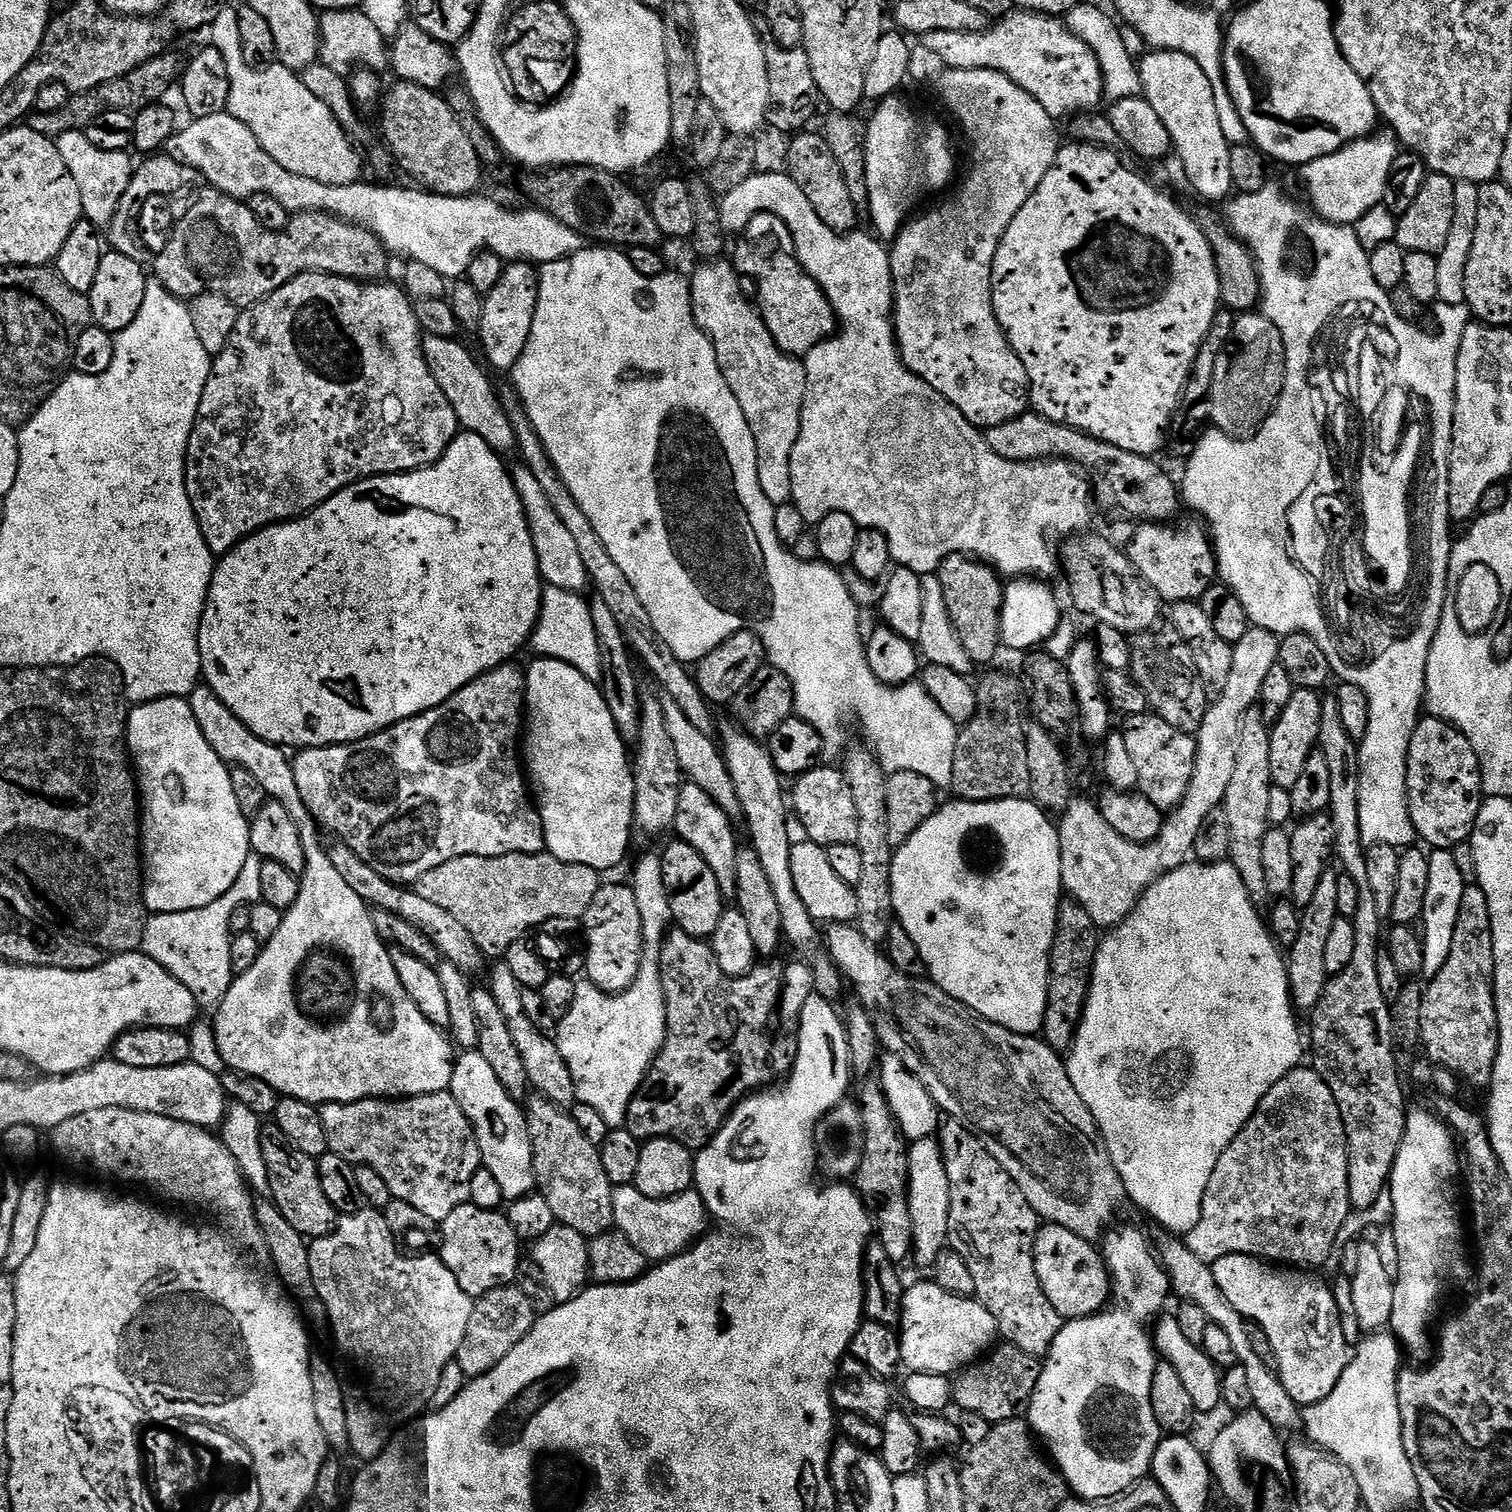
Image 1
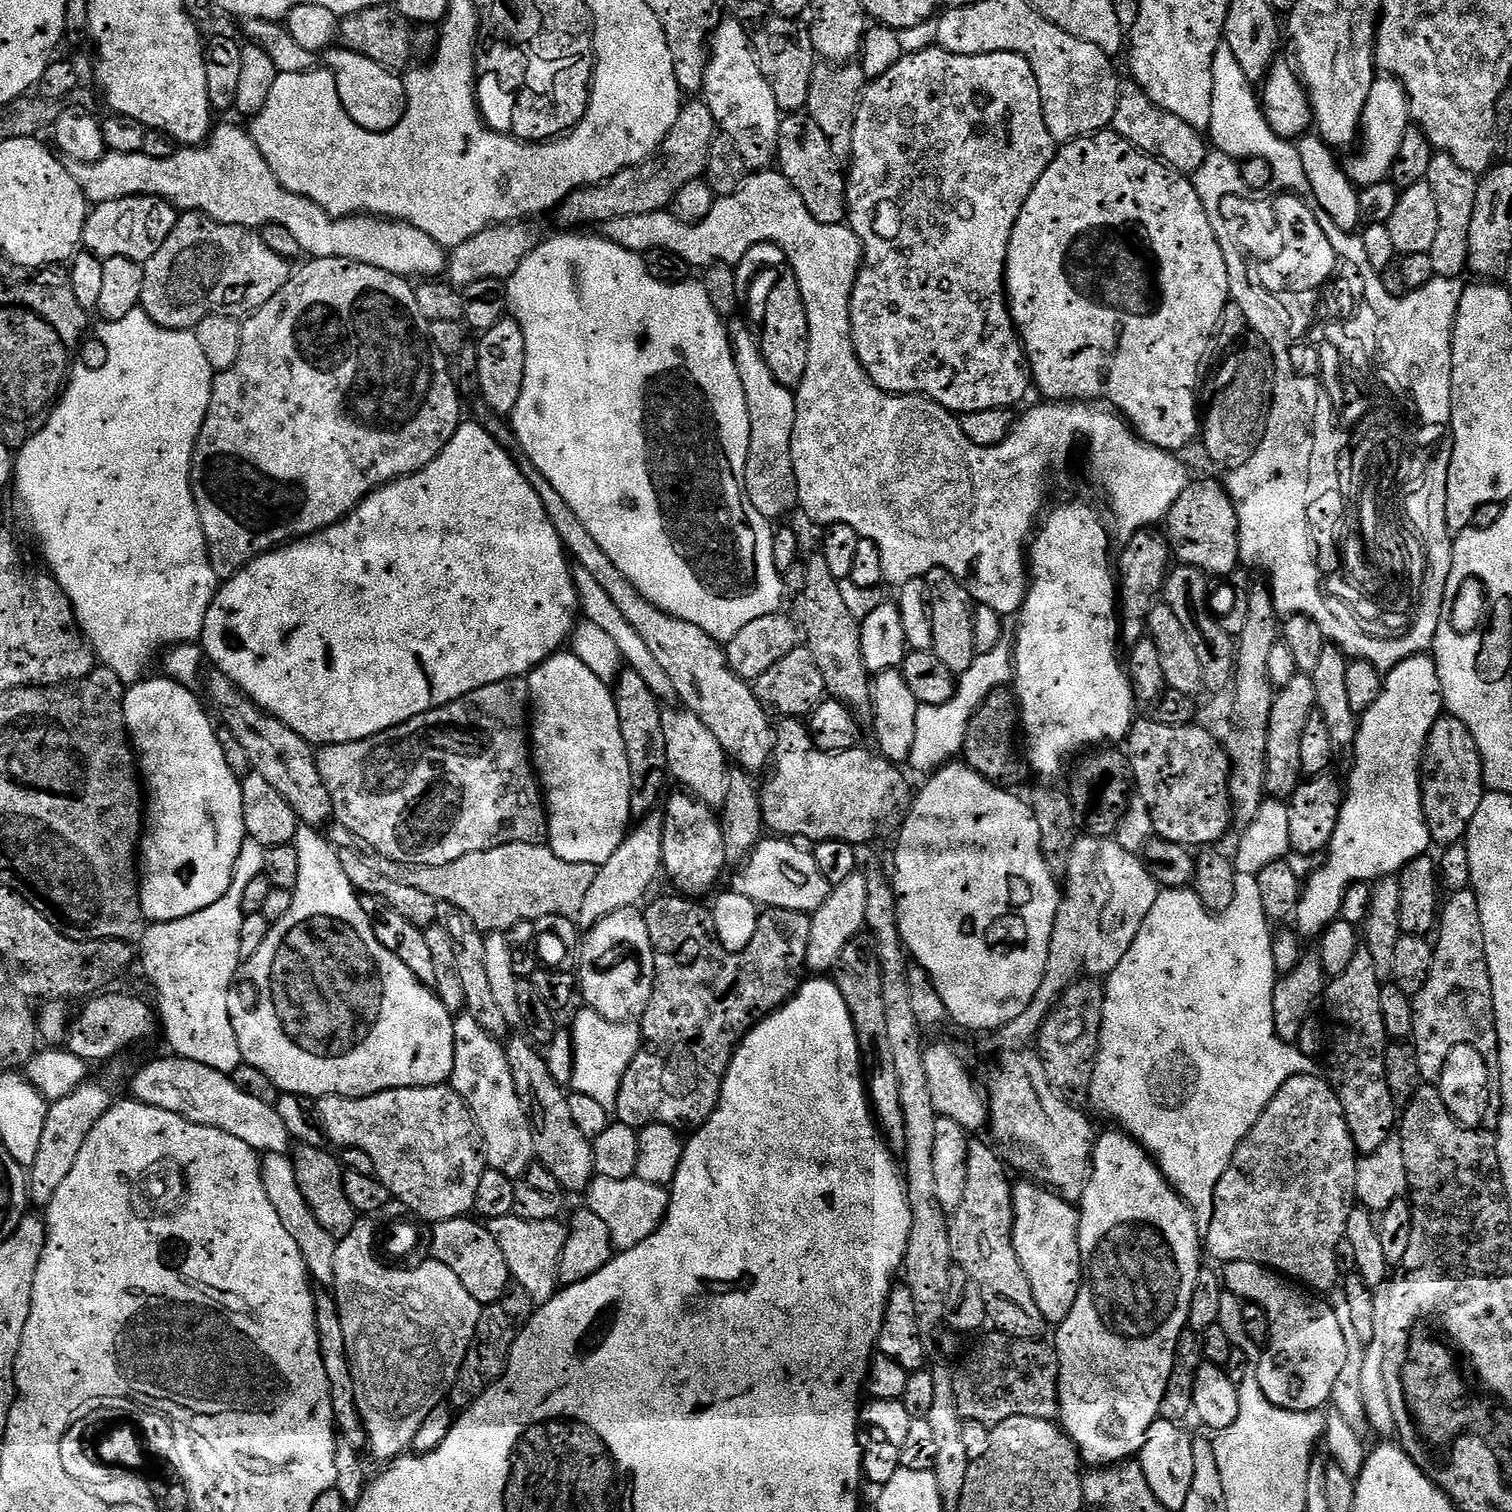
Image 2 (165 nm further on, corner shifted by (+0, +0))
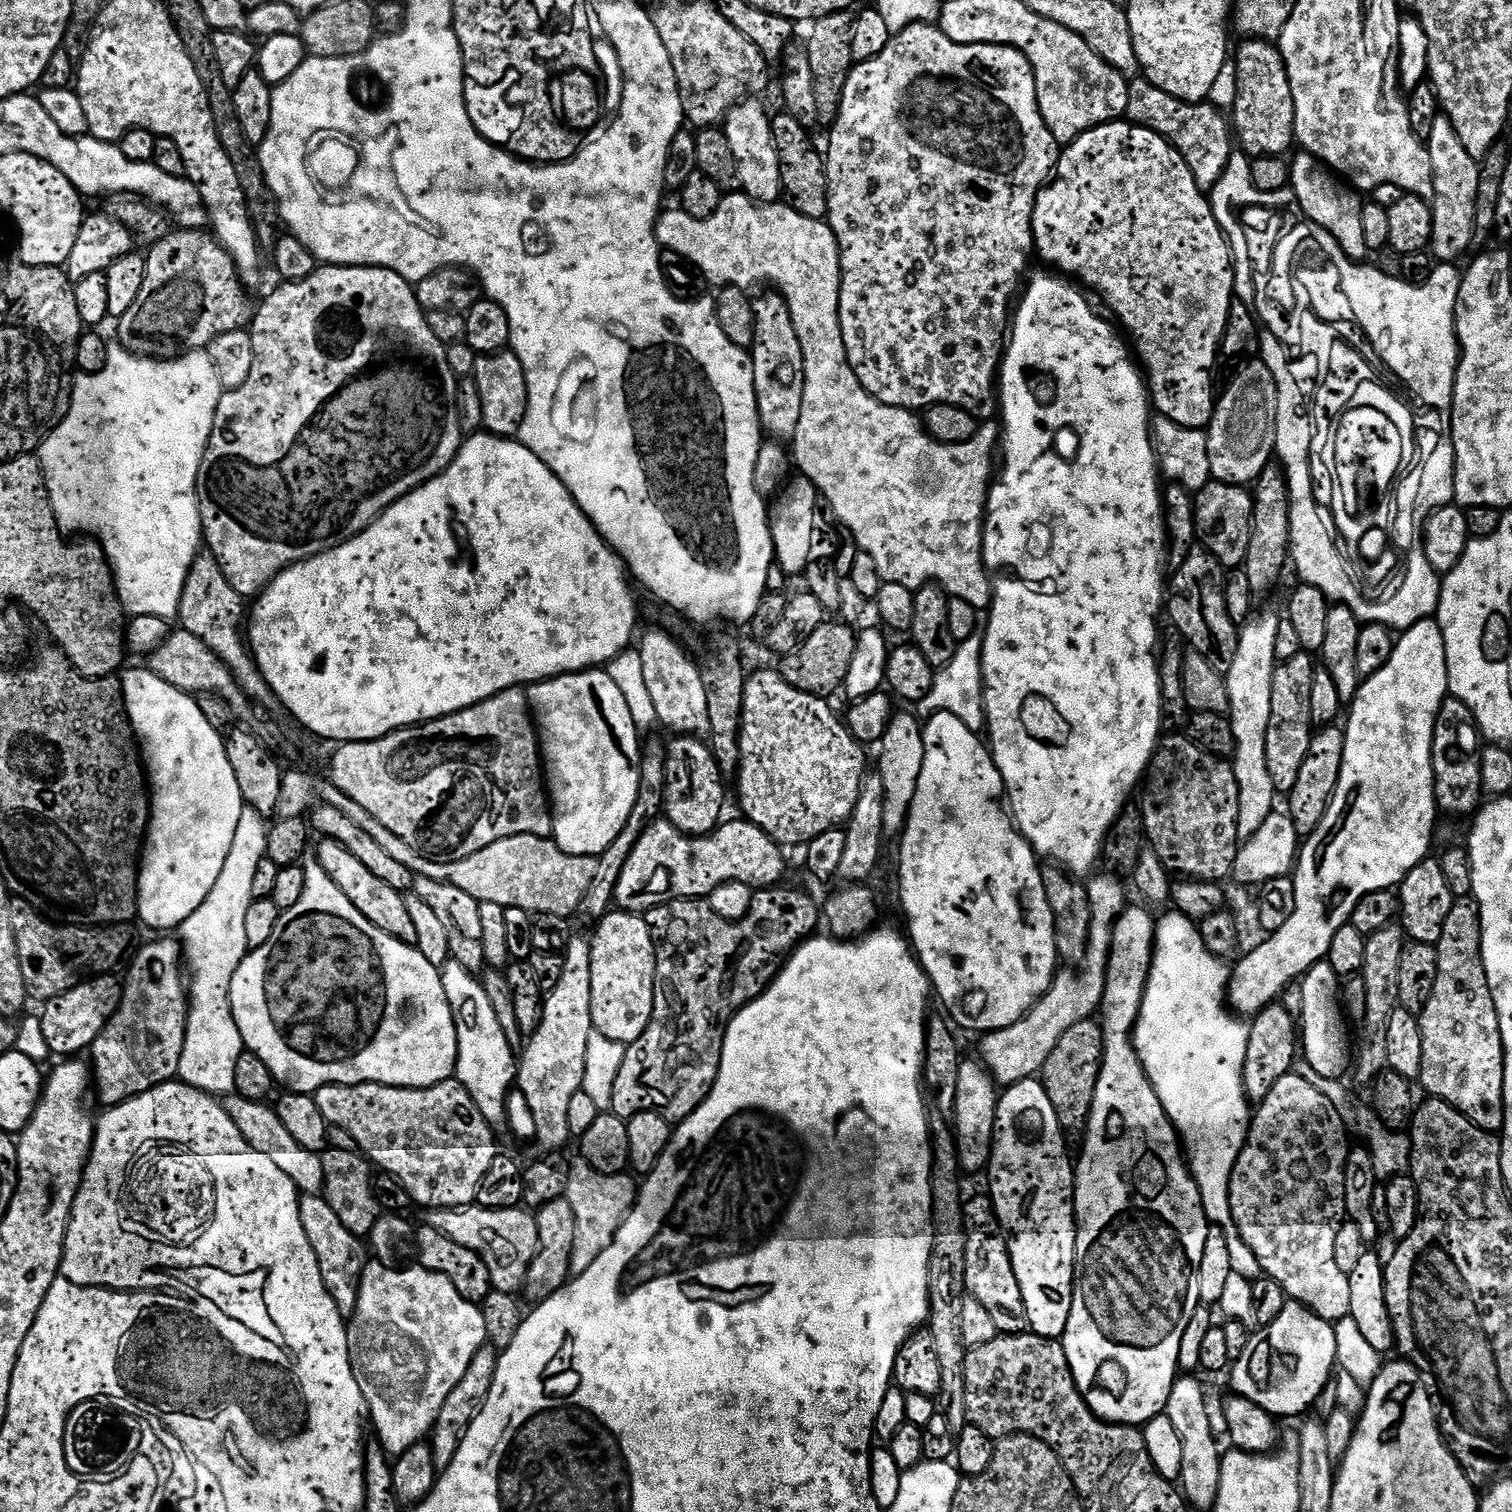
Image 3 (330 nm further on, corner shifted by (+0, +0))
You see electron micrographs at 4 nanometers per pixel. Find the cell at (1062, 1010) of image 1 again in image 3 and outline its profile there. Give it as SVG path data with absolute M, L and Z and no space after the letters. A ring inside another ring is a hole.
M1095 1019L1070 1026L1070 1030L1062 1034L1058 1046L1054 1046L1050 1058L1046 1058L1042 1083L1050 1098L1050 1106L1054 1106L1054 1114L1058 1114L1060 1129L1069 1145L1080 1146L1084 1143L1084 1135L1088 1132L1088 1115L1094 1102L1094 1090L1098 1086L1100 1065L1103 1063L1104 1031Z

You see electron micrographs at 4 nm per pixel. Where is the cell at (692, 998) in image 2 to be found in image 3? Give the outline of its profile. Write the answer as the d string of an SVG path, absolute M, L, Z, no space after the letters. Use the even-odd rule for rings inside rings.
M773 886L761 888L753 895L750 902L750 910L740 920L727 920L718 914L703 899L689 898L686 900L671 900L669 904L659 904L657 908L651 908L649 912L643 913L644 921L648 923L648 929L654 942L656 951L656 981L654 982L654 1006L652 1007L652 1017L642 1034L633 1044L627 1045L622 1058L622 1070L618 1070L618 1078L614 1081L614 1098L612 1099L611 1115L628 1121L631 1116L636 1116L639 1112L653 1112L669 1122L679 1122L684 1120L710 1094L714 1082L718 1078L720 1069L720 1059L724 1049L724 1036L728 1032L728 1023L742 1011L750 1001L756 1000L772 985L772 981L780 975L781 968L784 967L789 956L813 935L816 927L822 924L822 908L812 896L807 896L804 892L795 892L792 888L785 886Z

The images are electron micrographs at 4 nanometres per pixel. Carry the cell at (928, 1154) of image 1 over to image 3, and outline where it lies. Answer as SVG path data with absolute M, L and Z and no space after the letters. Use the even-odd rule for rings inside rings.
M964 1058L960 1061L958 1094L954 1098L954 1135L956 1138L956 1153L960 1159L961 1169L965 1173L983 1173L987 1169L988 1161L992 1158L998 1086L988 1075L984 1065L975 1059L972 1060Z

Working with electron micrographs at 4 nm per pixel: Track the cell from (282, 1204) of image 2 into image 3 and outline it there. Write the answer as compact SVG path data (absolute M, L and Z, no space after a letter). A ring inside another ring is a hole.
M323 1195L300 1197L300 1217L302 1230L306 1230L306 1238L310 1246L314 1246L314 1254L318 1258L318 1270L322 1270L322 1282L334 1298L334 1306L345 1318L350 1318L358 1306L358 1290L360 1289L360 1276L364 1273L366 1263L366 1248L361 1237L350 1234L342 1221L330 1210ZM361 1244L361 1245L360 1245Z

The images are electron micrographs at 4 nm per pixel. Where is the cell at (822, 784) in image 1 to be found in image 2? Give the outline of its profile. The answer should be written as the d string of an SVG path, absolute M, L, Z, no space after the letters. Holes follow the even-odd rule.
M784 718L776 728L776 743L779 751L774 756L772 777L768 785L763 785L760 801L764 811L764 823L769 833L780 838L796 834L812 838L814 841L845 840L863 846L872 835L884 838L899 833L913 808L916 797L910 788L901 767L885 760L875 751L867 752L864 746L851 748L845 752L823 752L812 740L808 725L800 718Z

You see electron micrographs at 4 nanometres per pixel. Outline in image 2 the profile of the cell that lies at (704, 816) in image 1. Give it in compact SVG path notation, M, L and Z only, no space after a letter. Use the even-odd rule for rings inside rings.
M668 706L662 714L662 735L666 738L666 762L668 774L677 780L683 791L699 798L713 810L719 810L726 802L726 793L730 786L728 754L718 746L718 738L710 734L710 729L703 724L702 718L683 706Z

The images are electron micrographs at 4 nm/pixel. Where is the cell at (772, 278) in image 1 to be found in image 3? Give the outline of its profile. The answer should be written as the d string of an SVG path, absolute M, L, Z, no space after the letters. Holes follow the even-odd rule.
M775 290L765 296L756 296L754 310L754 342L750 349L754 370L754 394L760 411L760 426L773 441L795 441L798 418L802 418L802 394L804 393L804 359L802 342L794 330L794 318L790 318L790 306Z

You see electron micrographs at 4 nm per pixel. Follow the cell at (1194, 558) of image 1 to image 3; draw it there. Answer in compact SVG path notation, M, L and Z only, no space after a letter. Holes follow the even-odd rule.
M1213 482L1195 493L1196 535L1199 543L1218 558L1225 569L1236 570L1250 550L1250 530L1252 529L1252 494L1247 487L1238 484Z

